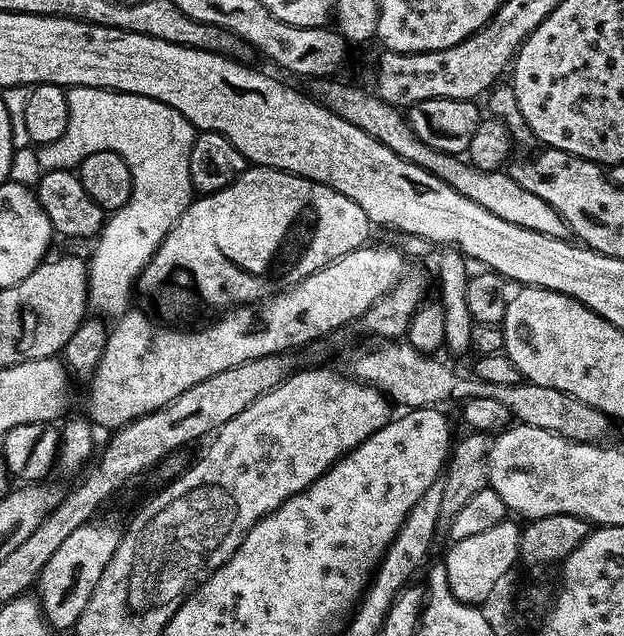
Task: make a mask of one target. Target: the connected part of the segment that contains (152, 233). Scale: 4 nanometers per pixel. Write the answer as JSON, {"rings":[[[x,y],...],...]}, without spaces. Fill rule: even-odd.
{"rings":[[[74,86],[67,91],[66,101],[68,126],[64,134],[56,138],[56,142],[49,144],[47,152],[50,153],[43,158],[41,167],[47,172],[61,168],[74,170],[84,158],[88,158],[88,154],[115,152],[120,154],[120,158],[124,158],[132,174],[132,194],[128,202],[103,223],[102,230],[96,237],[98,245],[95,246],[94,253],[88,256],[86,295],[89,307],[98,312],[118,314],[123,311],[122,303],[129,298],[134,282],[136,284],[139,281],[164,238],[176,227],[184,210],[192,203],[186,198],[186,184],[191,184],[188,154],[192,150],[196,128],[174,107],[159,100],[138,96],[134,92],[110,92],[106,88]],[[98,120],[106,128],[98,128]]]}

